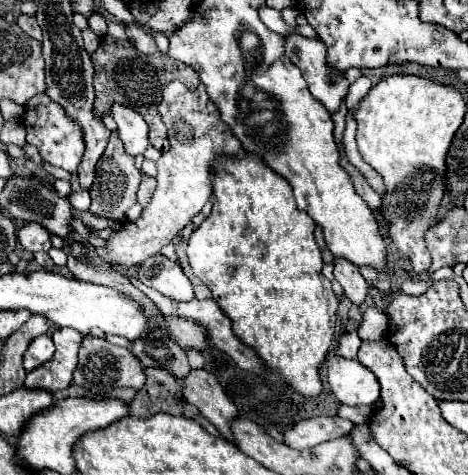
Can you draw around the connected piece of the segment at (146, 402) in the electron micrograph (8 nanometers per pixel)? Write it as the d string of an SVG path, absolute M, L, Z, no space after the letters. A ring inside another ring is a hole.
M146 368L146 384L130 402L130 414L144 418L158 412L182 416L182 386L160 368Z

